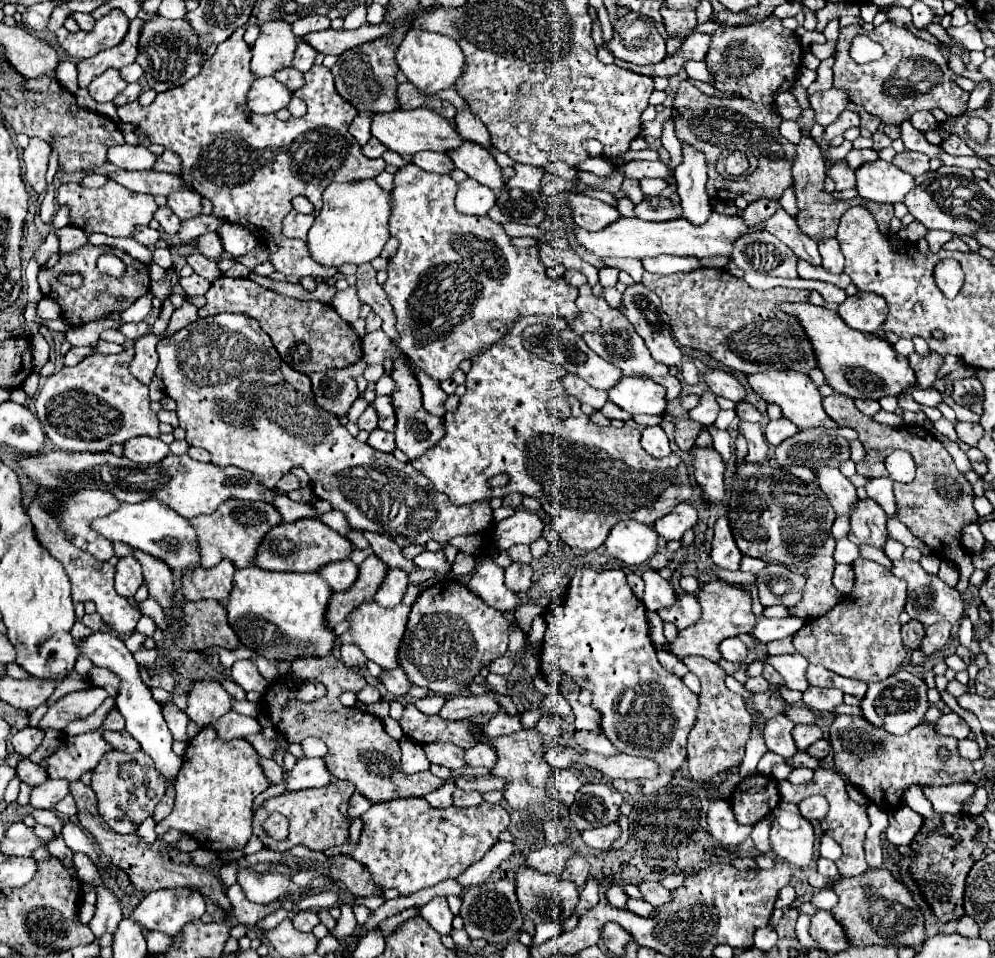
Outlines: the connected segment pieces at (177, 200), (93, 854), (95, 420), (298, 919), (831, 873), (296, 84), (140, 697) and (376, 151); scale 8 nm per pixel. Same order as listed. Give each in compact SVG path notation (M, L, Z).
M184 188L180 192L172 192L172 196L168 196L168 208L174 212L181 220L186 220L190 216L198 216L200 214L200 194Z
M66 822L64 828L62 828L62 838L64 838L66 846L68 846L72 852L82 852L82 854L86 854L86 856L94 862L94 866L102 868L102 866L100 866L100 852L96 850L94 840L92 840L88 834L84 834L84 830L82 830L78 824Z
M126 346L120 354L92 354L72 368L62 368L44 380L42 390L36 396L36 416L48 436L48 440L66 452L104 452L112 444L122 444L134 436L158 438L158 418L150 410L148 386L140 384L130 372L128 364L134 358L134 348Z
M302 910L302 912L298 912L298 914L292 918L292 922L294 922L294 928L300 930L300 932L312 932L312 928L314 928L316 924L320 924L316 912L312 912L312 910Z
M818 858L818 872L822 874L822 876L828 876L830 880L838 880L840 878L840 874L838 874L838 868L836 868L836 864L832 862L832 860L826 860L826 858Z
M284 68L280 72L274 74L278 82L282 82L290 92L296 92L298 88L304 86L304 74L302 72L296 72L294 68Z
M108 632L92 634L90 638L86 638L78 644L78 650L82 654L86 654L96 666L104 666L104 668L112 670L116 676L120 676L120 692L116 696L116 708L126 720L126 732L130 736L134 736L134 740L140 744L140 748L154 760L156 770L162 776L166 776L170 782L174 782L176 774L180 772L182 758L172 752L172 734L162 718L160 704L152 698L150 688L142 682L140 668L136 664L136 660L132 658L130 650L124 646L124 642L116 634L108 634Z
M370 138L368 144L362 146L362 152L364 152L364 156L368 156L368 158L378 158L378 156L382 156L386 150L388 150L388 148L386 148L382 142L378 142L376 138Z

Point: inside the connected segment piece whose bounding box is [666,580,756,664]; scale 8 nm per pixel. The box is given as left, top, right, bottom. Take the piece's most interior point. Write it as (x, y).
(726, 611)

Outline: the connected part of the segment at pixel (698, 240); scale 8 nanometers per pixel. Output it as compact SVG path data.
M712 212L710 220L702 226L694 226L684 218L670 220L670 222L644 222L640 218L620 218L616 224L608 224L608 228L602 228L600 232L588 232L580 226L572 226L572 232L582 248L588 252L606 258L646 258L646 256L660 256L660 254L672 254L672 256L696 256L696 258L710 258L710 256L730 256L732 242L752 230L760 228L746 228L740 216L720 216Z

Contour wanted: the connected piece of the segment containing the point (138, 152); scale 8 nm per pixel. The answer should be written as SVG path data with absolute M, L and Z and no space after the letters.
M118 144L108 148L108 162L122 170L150 170L156 162L156 156L148 152L144 146L130 146L130 144Z

